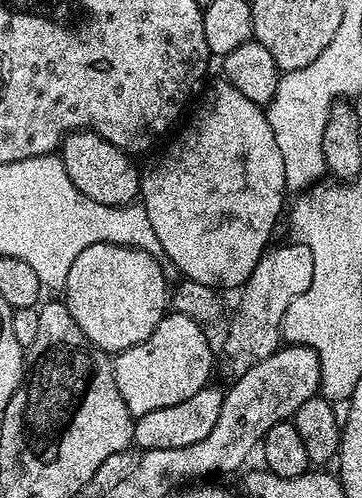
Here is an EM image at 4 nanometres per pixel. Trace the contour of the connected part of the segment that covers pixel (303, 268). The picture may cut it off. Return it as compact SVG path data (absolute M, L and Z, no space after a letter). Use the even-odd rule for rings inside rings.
M297 243L278 245L267 248L262 255L262 261L256 263L252 275L241 286L237 294L238 306L234 309L234 318L230 321L230 334L226 337L226 354L221 354L220 369L229 379L244 375L256 363L268 359L280 348L282 337L282 320L290 312L293 301L302 296L309 286L314 271L312 251Z

